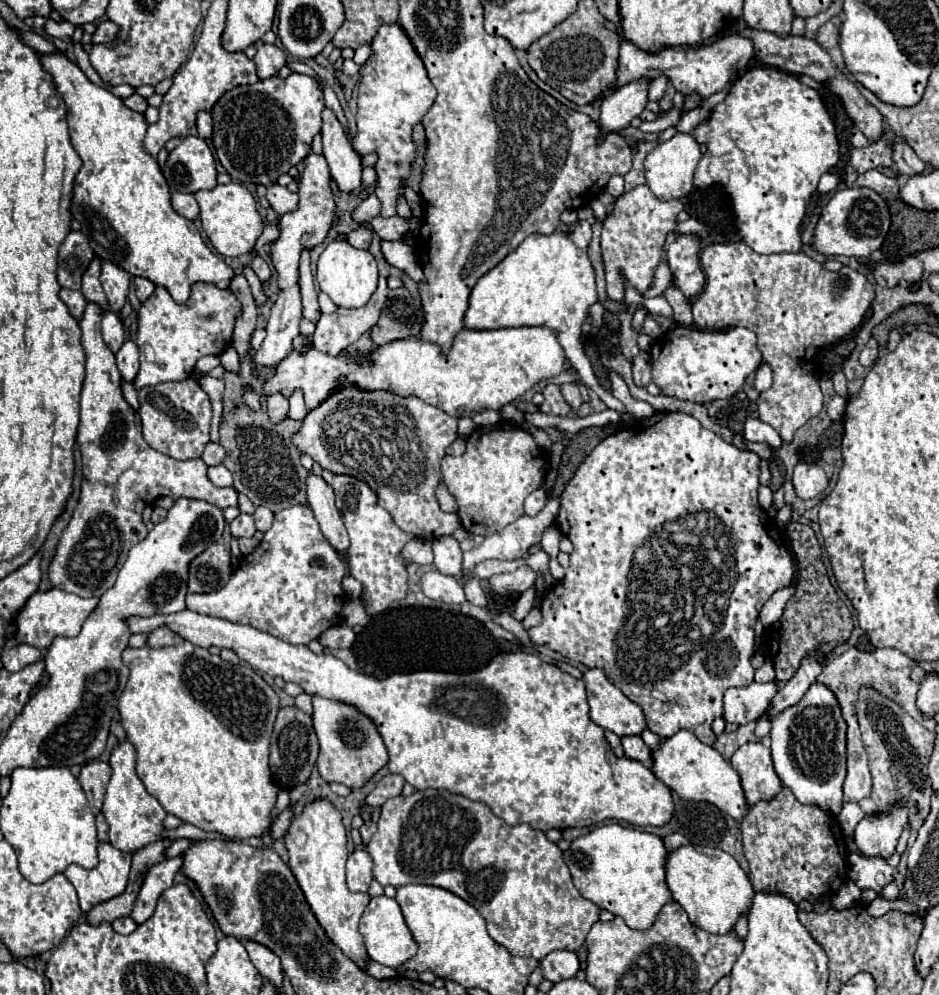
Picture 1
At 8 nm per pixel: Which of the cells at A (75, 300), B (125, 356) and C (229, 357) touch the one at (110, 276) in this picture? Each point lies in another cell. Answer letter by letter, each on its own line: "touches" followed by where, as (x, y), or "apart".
A: apart
B: apart
C: apart

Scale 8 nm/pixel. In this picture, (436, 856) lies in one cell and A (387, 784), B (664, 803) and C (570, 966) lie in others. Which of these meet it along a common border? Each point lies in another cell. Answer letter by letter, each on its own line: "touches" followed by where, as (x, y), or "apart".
A: touches (389, 798)
B: touches (485, 804)
C: touches (556, 950)

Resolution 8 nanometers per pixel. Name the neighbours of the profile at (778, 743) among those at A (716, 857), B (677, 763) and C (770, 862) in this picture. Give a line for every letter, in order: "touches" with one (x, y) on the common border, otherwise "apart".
A: apart
B: apart
C: touches (808, 804)

